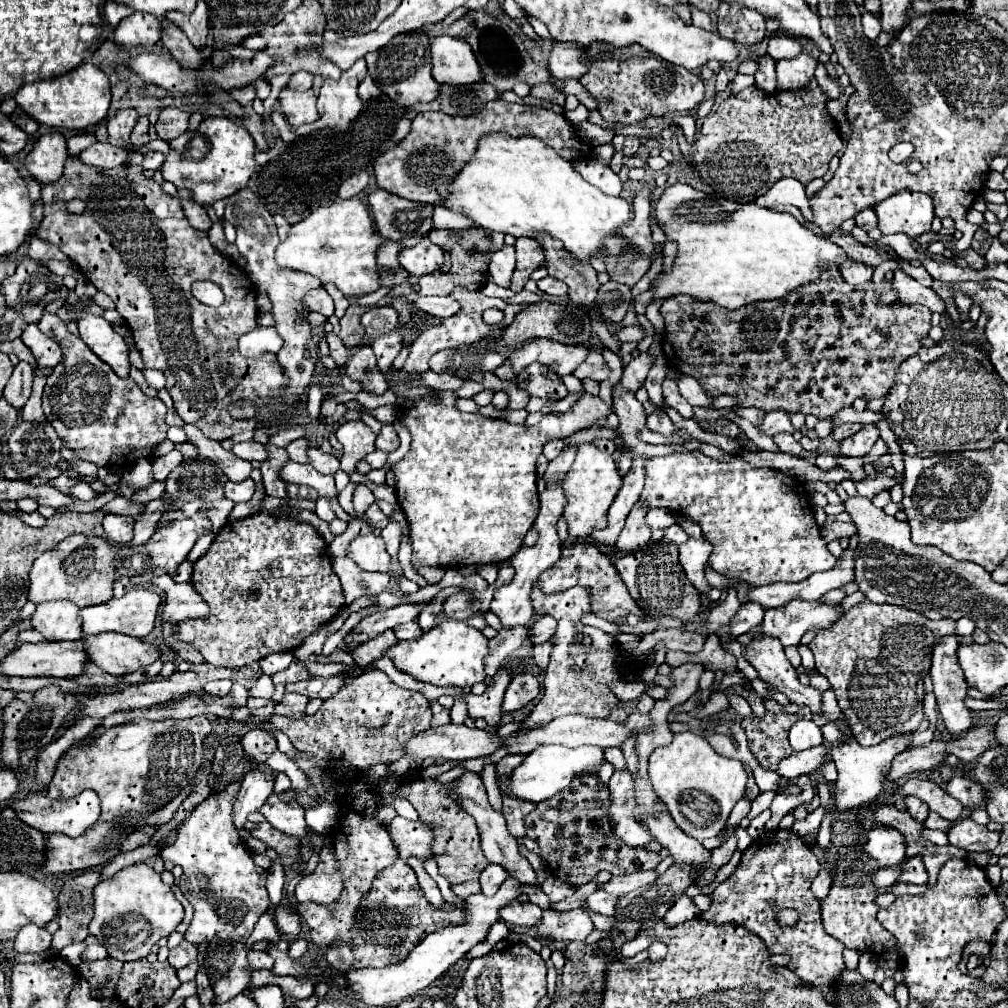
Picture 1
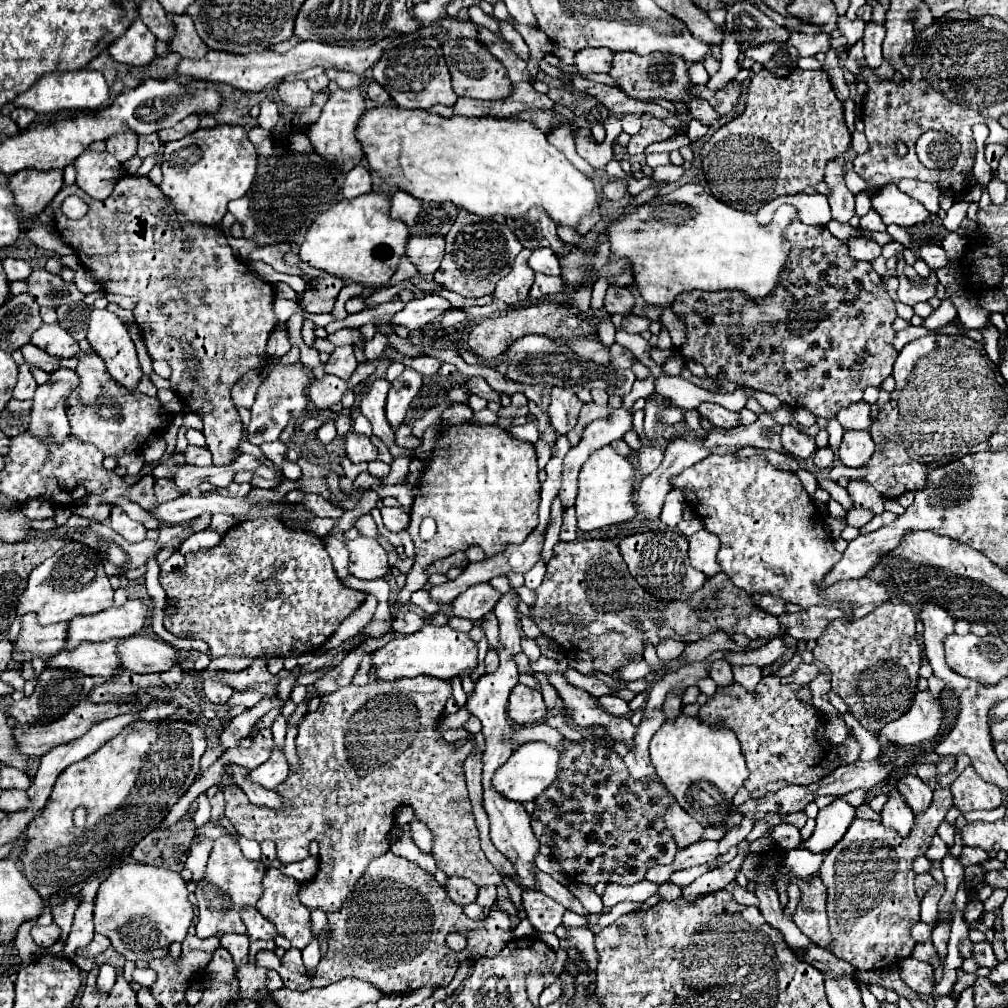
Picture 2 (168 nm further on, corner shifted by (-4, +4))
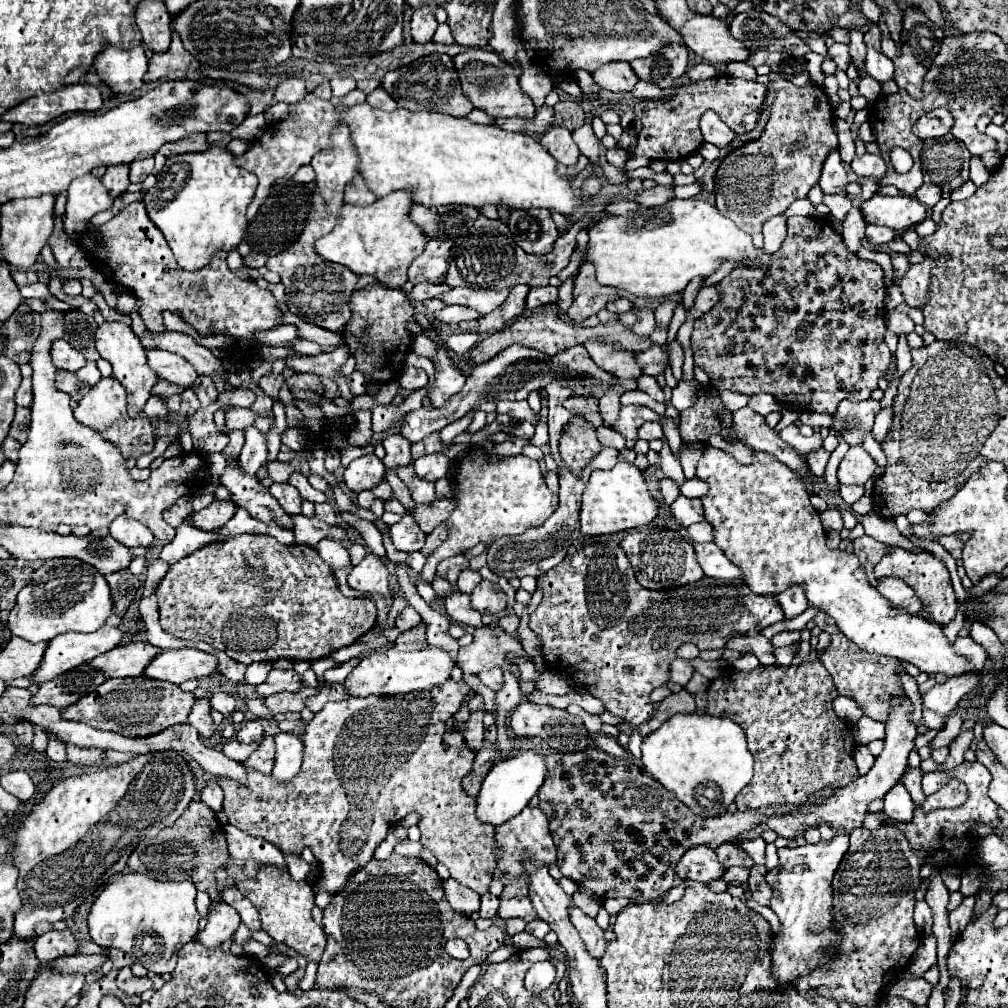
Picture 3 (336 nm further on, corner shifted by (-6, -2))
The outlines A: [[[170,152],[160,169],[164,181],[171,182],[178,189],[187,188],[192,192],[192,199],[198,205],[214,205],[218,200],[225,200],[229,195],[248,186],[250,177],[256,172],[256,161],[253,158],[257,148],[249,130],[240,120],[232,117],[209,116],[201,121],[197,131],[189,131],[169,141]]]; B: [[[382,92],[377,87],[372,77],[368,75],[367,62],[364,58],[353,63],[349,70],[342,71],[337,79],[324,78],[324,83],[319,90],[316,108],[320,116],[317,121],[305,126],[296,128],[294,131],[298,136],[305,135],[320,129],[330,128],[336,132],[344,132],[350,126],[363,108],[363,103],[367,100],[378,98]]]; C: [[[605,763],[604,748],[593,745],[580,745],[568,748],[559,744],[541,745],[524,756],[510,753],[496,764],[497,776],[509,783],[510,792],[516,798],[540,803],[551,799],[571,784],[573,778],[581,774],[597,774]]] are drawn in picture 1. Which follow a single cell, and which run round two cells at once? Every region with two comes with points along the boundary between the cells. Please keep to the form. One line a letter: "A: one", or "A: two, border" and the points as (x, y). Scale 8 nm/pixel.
A: one
B: two, border (367, 73), (357, 88), (357, 95), (363, 102)
C: two, border (525, 756), (512, 771), (508, 781)

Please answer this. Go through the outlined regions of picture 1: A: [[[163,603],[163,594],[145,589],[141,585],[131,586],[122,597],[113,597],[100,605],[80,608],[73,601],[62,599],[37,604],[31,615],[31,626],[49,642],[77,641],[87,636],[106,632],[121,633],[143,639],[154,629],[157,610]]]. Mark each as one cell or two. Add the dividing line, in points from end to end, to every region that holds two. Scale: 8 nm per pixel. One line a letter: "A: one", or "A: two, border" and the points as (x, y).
A: two, border (80, 608), (78, 614), (81, 620), (83, 637)

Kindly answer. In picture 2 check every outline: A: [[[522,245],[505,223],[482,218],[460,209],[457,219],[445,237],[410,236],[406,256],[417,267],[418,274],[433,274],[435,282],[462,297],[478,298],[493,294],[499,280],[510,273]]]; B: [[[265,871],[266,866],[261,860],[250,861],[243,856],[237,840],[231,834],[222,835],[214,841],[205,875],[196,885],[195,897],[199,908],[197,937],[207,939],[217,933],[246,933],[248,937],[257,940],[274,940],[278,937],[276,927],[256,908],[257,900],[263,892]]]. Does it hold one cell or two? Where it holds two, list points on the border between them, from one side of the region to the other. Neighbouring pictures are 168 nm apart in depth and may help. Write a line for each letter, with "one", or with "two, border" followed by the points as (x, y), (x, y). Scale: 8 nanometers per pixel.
A: two, border (444, 238), (445, 247), (442, 259), (433, 274)
B: two, border (255, 906), (246, 905), (240, 911), (240, 918), (246, 932)

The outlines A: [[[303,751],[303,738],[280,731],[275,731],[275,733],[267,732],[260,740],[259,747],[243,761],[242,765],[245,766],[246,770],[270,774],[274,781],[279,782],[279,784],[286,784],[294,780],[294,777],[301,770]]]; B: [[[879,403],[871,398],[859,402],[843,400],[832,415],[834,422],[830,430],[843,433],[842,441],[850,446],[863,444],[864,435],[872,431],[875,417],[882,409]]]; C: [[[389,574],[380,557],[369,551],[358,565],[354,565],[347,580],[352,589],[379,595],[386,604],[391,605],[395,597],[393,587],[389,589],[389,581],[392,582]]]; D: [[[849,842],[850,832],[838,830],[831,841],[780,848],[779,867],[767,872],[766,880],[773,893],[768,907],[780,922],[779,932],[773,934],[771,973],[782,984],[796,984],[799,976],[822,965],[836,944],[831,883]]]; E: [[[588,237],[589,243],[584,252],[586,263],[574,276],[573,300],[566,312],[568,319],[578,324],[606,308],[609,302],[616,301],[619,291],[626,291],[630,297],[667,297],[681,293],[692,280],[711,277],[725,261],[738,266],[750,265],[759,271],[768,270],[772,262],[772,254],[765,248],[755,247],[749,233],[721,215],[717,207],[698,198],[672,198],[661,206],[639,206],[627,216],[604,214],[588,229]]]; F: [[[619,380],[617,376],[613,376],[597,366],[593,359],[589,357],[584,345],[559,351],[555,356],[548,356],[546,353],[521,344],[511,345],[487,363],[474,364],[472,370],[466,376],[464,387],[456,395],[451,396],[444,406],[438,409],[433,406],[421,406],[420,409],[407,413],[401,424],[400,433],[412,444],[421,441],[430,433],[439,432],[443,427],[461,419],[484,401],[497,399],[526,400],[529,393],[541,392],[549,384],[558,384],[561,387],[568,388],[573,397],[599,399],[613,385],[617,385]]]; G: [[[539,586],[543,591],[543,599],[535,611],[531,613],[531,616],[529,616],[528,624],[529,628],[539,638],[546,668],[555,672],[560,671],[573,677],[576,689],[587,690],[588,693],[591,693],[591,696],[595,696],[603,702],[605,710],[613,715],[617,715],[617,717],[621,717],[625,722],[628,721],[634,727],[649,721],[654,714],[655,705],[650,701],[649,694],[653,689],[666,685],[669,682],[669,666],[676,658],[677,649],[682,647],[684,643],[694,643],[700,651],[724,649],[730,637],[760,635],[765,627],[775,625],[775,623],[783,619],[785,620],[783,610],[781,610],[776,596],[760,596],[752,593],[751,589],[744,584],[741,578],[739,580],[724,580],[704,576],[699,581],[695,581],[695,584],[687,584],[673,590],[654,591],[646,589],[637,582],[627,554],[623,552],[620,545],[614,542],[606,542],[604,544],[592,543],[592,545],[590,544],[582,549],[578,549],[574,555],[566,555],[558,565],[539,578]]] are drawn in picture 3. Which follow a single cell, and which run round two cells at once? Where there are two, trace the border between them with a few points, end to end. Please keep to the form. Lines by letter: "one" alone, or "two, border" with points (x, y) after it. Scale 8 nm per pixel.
A: two, border (273, 733), (275, 753), (271, 773)
B: one
C: one
D: one
E: two, border (586, 261), (589, 260), (594, 265), (595, 277), (601, 284), (613, 286), (618, 291)
F: one
G: one

